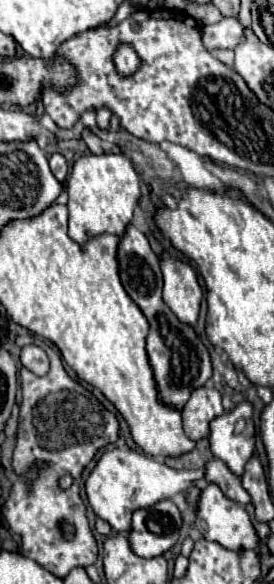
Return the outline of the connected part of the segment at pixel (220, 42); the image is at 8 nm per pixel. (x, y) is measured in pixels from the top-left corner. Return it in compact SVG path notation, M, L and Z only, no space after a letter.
M222 18L216 24L202 28L202 42L206 50L218 48L236 48L242 38L242 26L236 18Z

